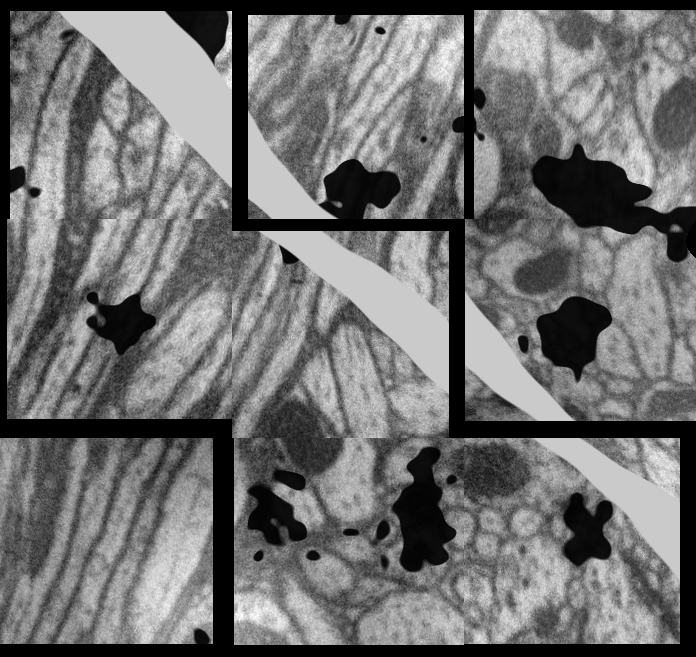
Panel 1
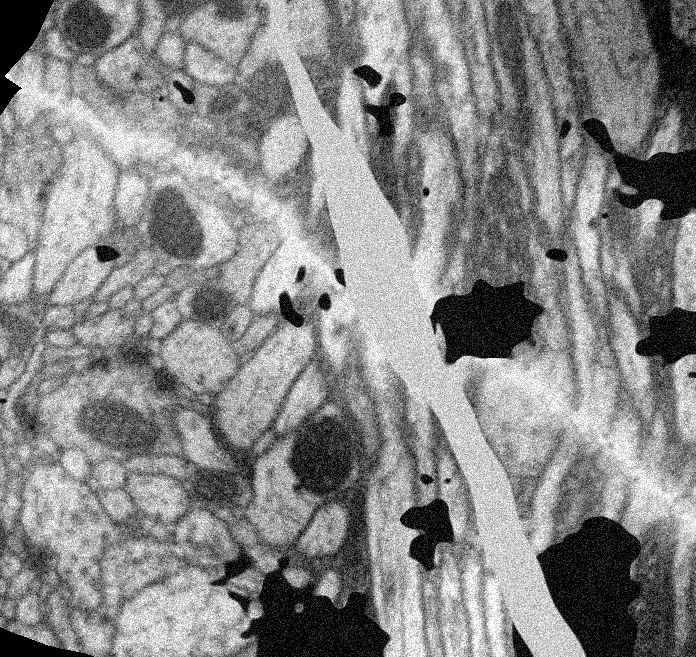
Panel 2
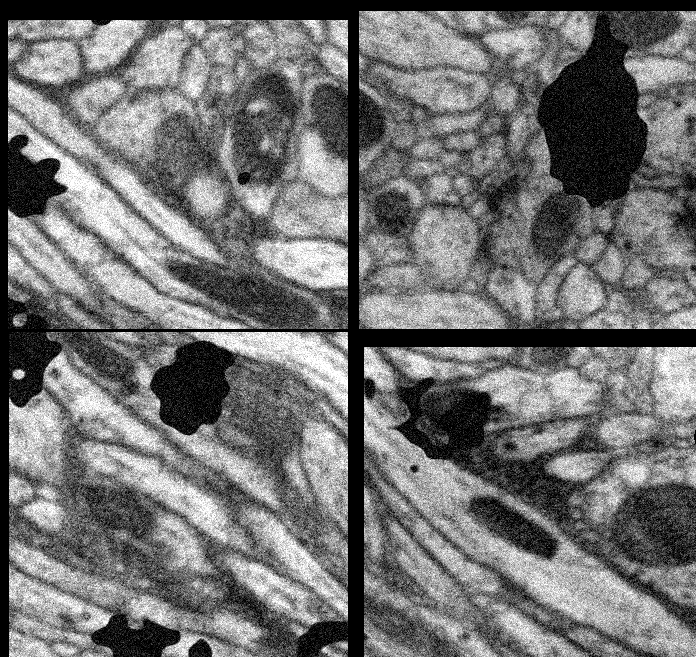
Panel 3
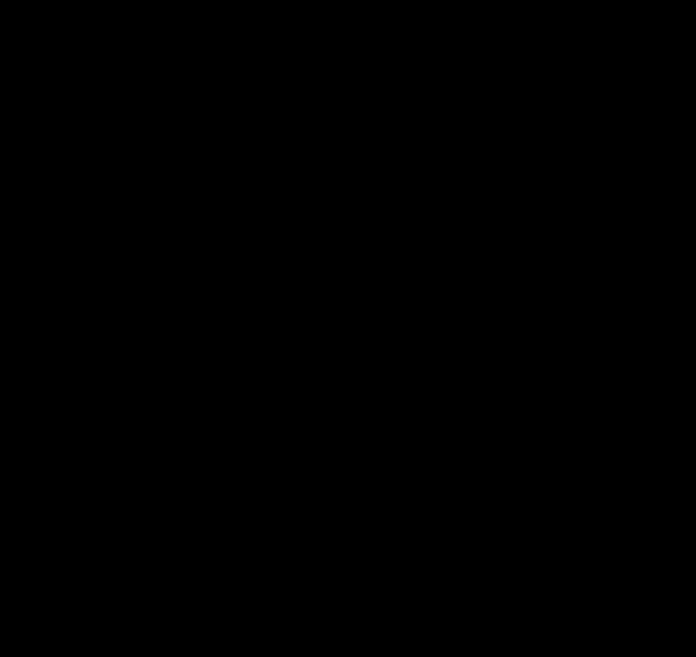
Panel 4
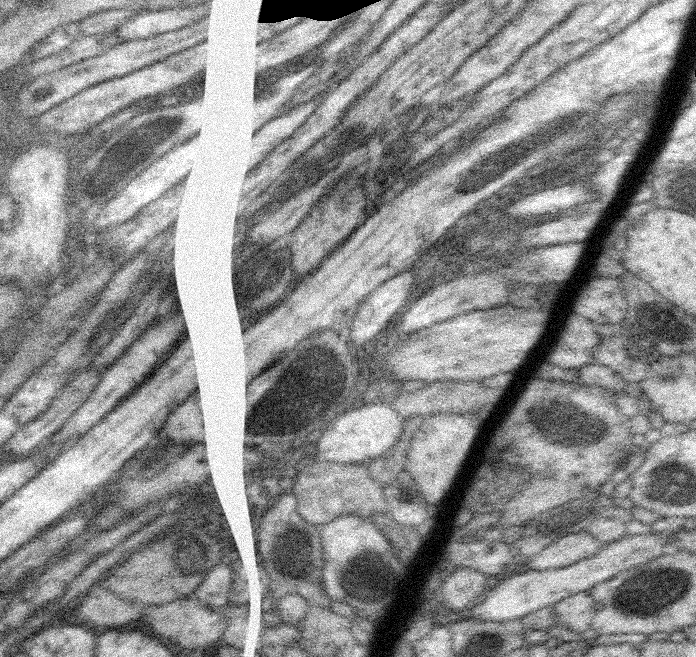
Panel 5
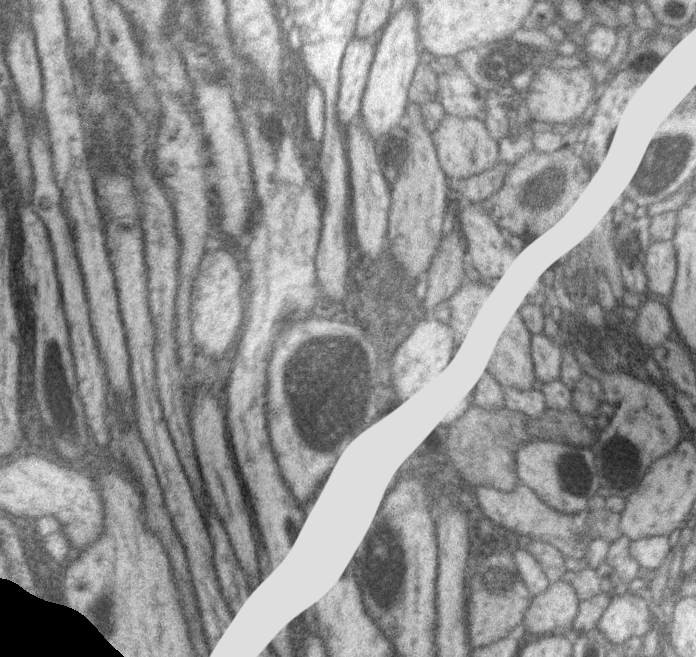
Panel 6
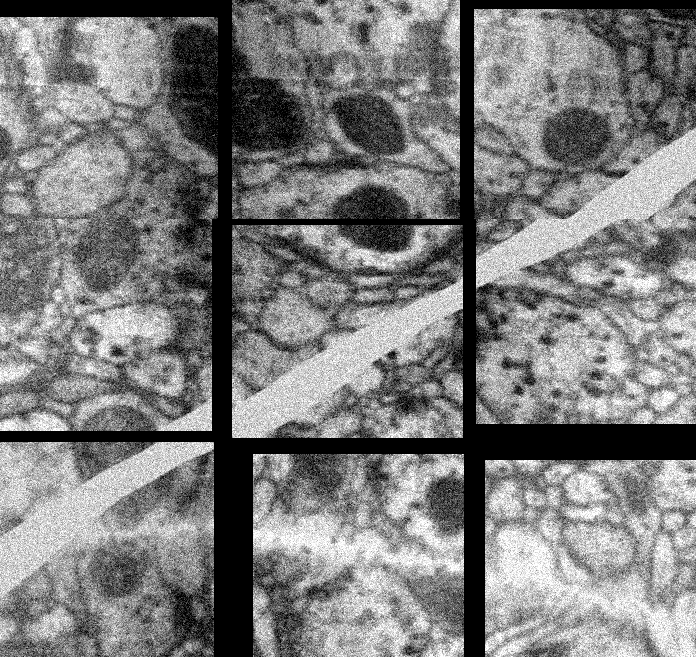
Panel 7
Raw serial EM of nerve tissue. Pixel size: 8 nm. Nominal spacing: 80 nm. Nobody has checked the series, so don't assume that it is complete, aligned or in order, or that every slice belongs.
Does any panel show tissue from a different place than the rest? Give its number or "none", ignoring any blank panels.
7

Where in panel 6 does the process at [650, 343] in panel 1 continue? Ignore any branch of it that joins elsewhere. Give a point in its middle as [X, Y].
[658, 509]

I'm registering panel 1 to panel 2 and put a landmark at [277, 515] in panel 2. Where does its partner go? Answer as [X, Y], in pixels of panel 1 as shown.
[355, 510]

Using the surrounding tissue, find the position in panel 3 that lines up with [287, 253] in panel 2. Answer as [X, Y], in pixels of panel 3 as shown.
[293, 252]

